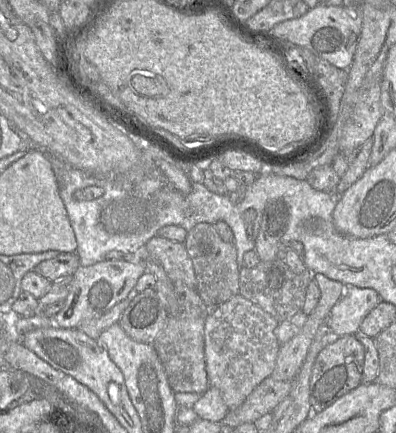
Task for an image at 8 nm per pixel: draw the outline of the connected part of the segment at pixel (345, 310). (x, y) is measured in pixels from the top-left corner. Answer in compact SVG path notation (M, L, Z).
M347 286L344 295L331 309L328 323L335 336L355 335L366 315L380 302L379 294L370 288Z

